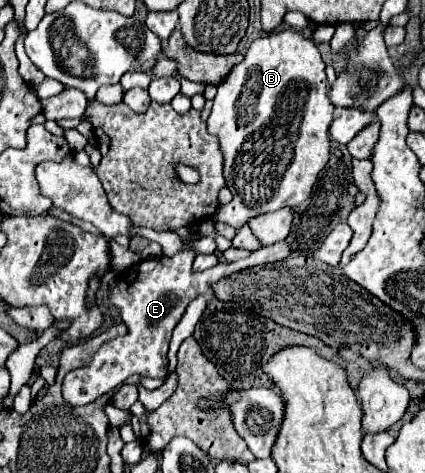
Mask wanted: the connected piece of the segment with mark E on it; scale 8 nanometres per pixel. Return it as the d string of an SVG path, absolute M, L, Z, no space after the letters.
M285 241L261 247L253 251L249 257L235 261L235 263L219 263L203 273L191 271L191 263L195 259L193 251L179 251L173 257L161 255L149 261L143 261L123 273L119 273L119 283L115 291L111 291L111 303L119 309L119 315L123 323L127 325L129 333L125 337L117 337L113 341L107 341L93 357L91 365L87 369L75 369L71 371L63 381L63 399L73 406L84 406L94 401L103 393L113 391L119 387L129 375L141 375L141 377L153 377L163 379L167 377L167 351L169 351L169 339L171 331L181 319L185 307L199 295L209 293L211 287L229 277L231 273L281 261L289 255L289 247Z

